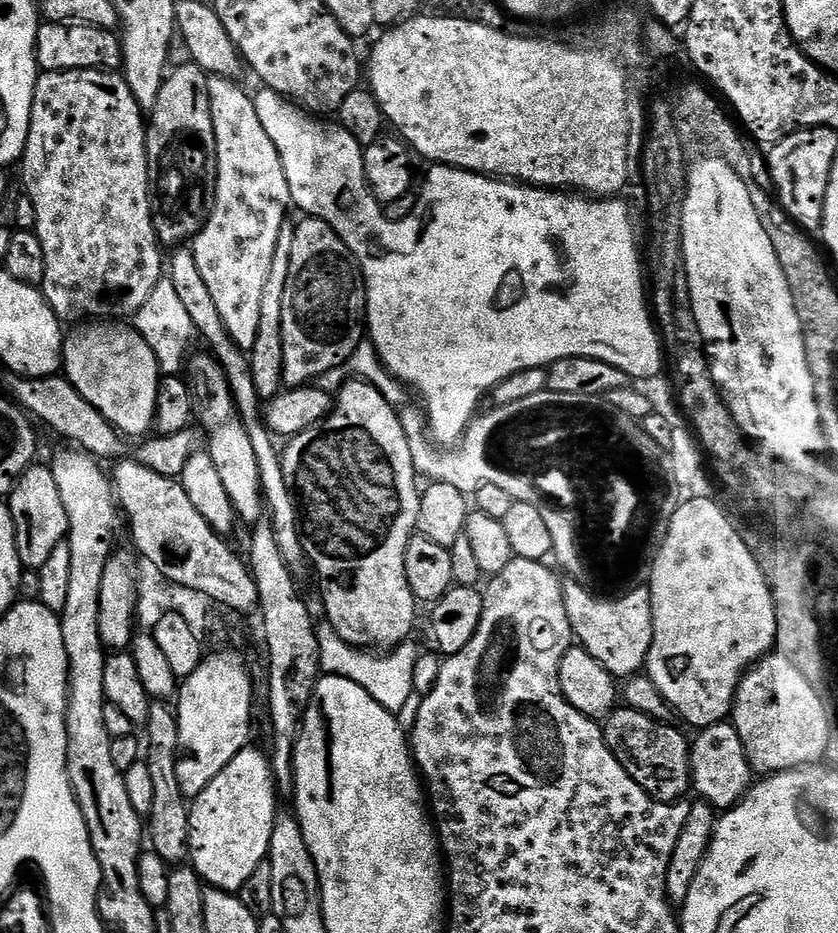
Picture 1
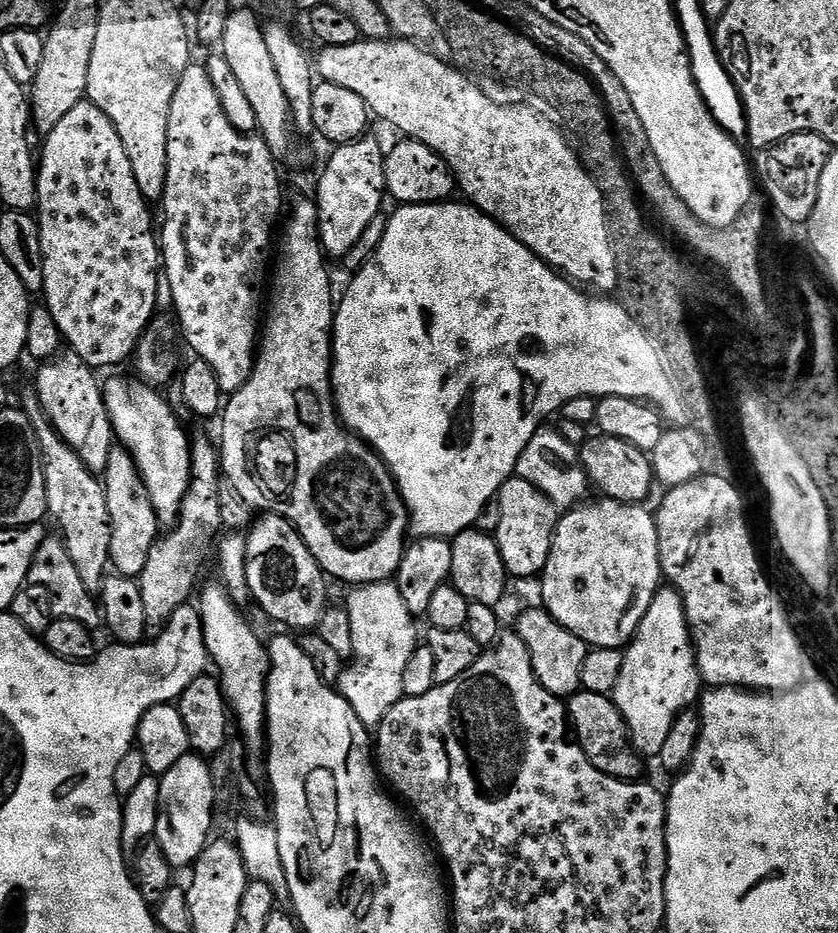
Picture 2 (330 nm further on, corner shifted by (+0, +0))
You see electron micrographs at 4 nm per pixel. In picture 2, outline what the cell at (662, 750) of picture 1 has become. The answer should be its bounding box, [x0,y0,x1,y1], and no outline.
[566,690,645,782]

